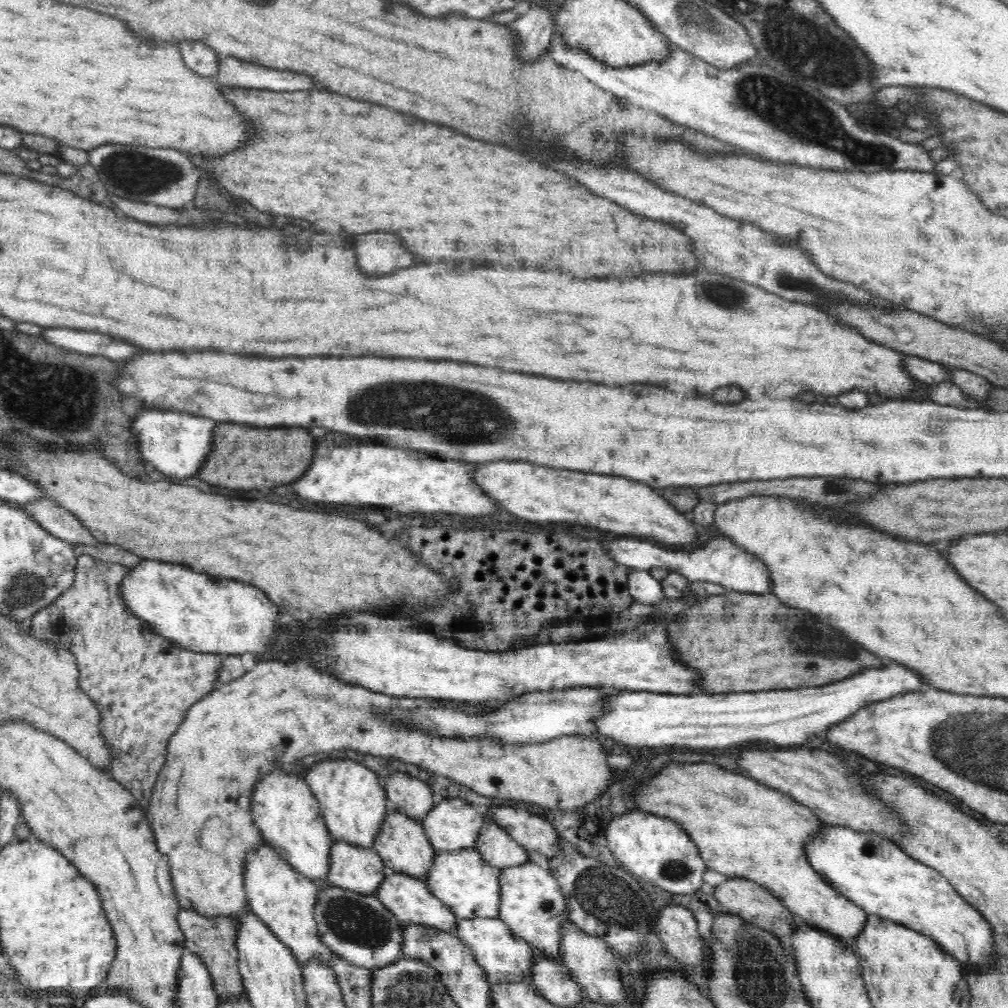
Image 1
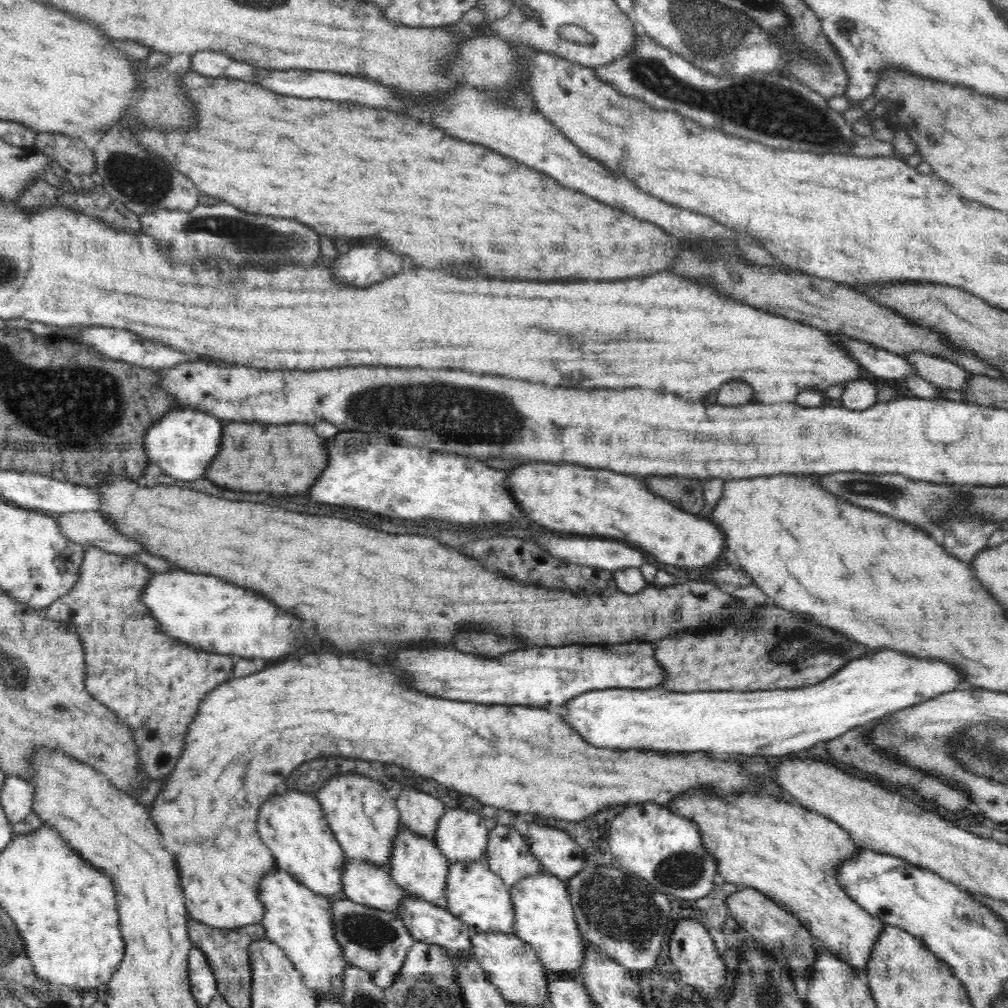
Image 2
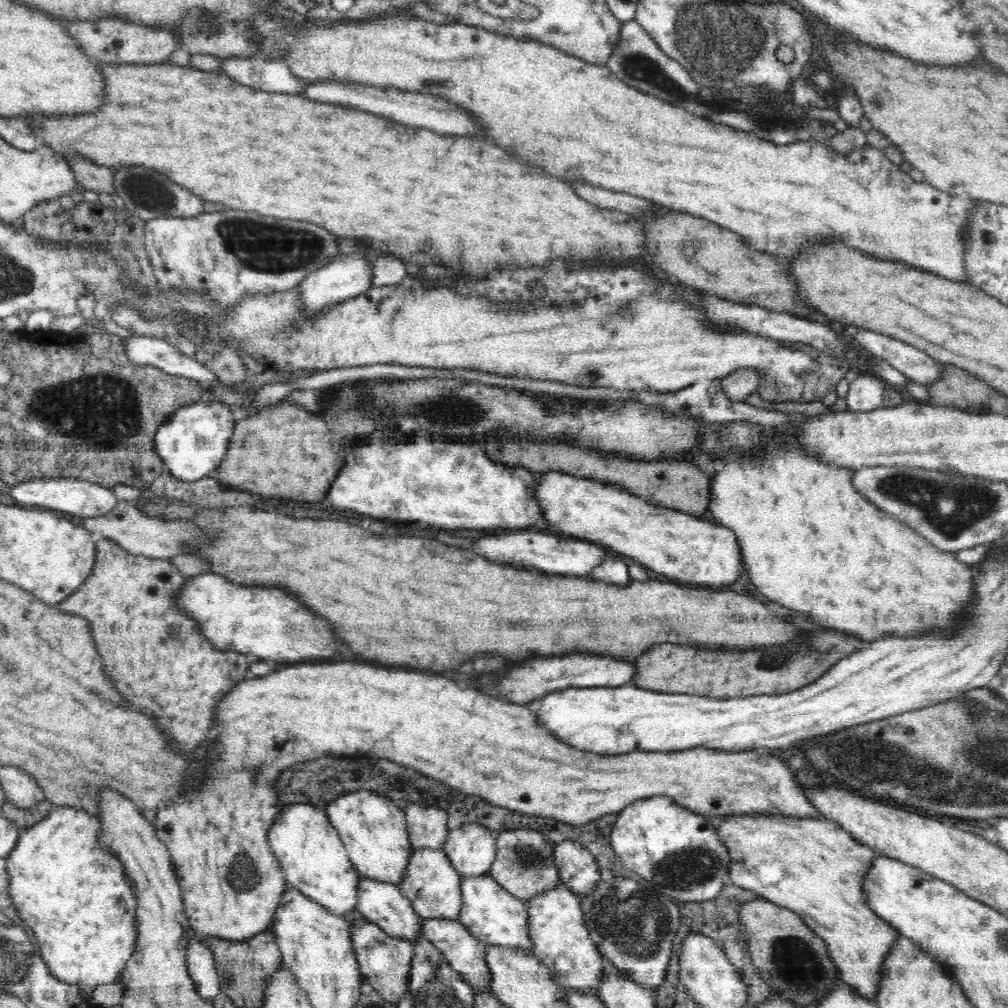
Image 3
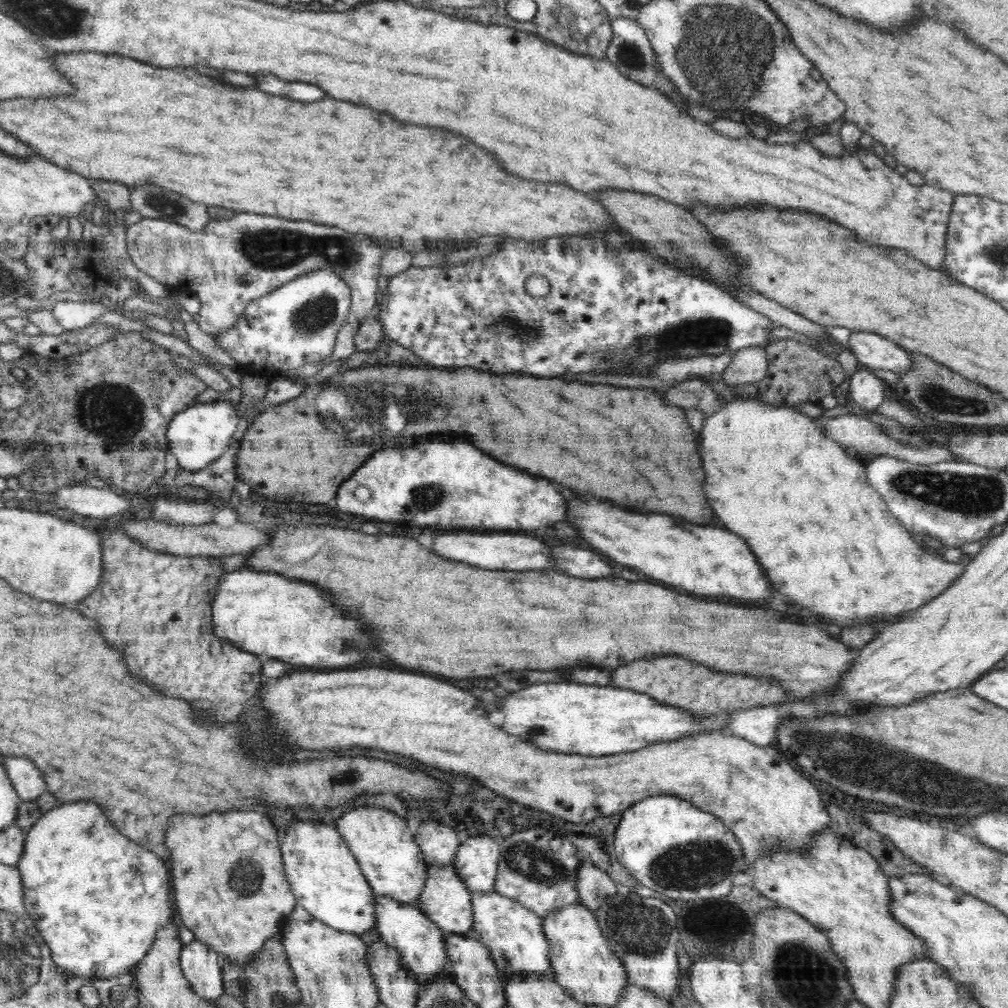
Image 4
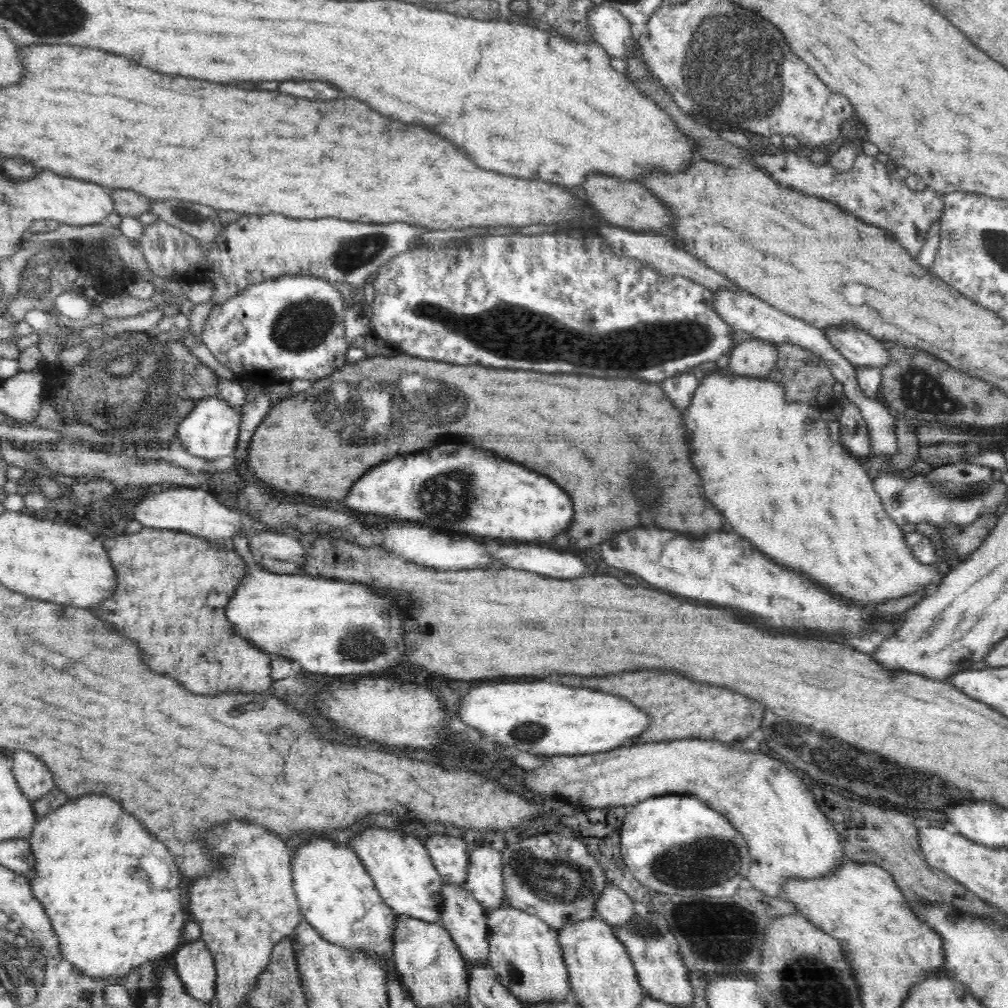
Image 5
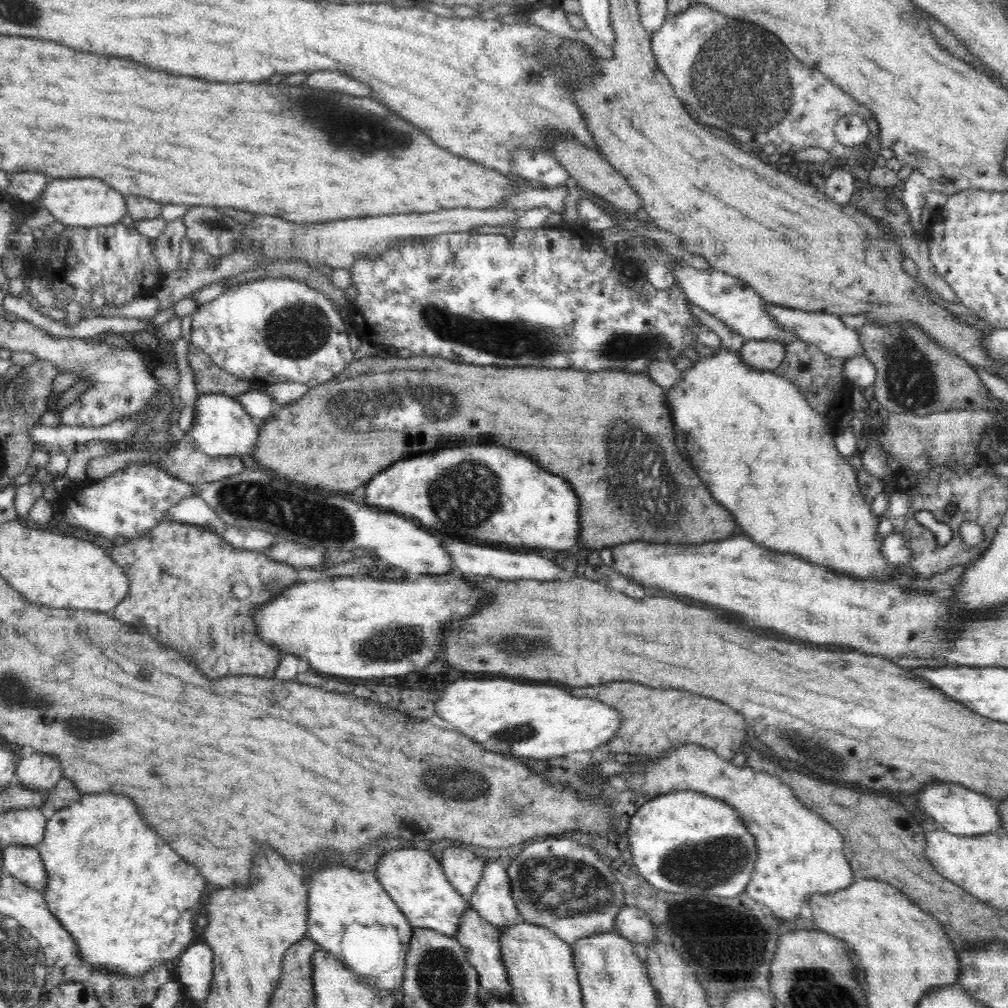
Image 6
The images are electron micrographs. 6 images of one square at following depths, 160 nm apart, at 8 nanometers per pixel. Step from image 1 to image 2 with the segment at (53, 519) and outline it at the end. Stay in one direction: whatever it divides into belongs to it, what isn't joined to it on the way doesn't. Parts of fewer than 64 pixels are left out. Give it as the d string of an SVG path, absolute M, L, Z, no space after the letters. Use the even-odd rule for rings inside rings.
M100 511L60 512L53 516L62 533L72 542L119 555L130 556L146 552L140 541L120 534L116 525L102 517Z

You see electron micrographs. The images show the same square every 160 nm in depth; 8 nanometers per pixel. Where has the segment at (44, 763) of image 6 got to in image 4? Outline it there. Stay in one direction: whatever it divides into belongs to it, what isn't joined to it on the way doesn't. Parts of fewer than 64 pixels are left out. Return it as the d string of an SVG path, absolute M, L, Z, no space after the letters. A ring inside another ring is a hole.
M6 757L5 770L21 801L38 799L47 792L40 770L28 758Z

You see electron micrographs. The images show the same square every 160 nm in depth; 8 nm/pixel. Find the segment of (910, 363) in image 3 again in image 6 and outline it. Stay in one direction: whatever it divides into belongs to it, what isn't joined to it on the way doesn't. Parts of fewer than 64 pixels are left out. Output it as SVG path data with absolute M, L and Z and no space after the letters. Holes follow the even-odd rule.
M766 303L766 313L781 326L784 330L795 334L803 342L815 345L820 351L829 354L834 358L851 359L853 356L863 354L862 345L856 329L848 328L840 317L834 314L820 314L805 312L804 310L793 310Z

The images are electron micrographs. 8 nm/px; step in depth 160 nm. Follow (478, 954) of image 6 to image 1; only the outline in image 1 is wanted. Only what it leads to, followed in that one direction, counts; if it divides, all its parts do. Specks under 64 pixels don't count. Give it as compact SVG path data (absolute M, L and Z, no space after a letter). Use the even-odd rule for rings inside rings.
M390 810L384 818L384 825L381 827L376 841L374 841L373 848L383 860L388 871L405 874L426 883L436 850L426 837L424 828L414 819L397 810Z

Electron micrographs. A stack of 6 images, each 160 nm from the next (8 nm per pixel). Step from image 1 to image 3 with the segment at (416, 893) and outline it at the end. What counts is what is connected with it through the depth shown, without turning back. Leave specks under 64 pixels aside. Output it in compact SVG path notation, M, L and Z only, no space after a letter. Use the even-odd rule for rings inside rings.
M439 918L422 919L422 938L428 939L436 948L444 954L447 963L456 972L462 974L462 980L471 986L471 989L478 994L478 991L486 992L491 990L490 969L486 963L486 950L488 945L482 944L459 920L440 920Z

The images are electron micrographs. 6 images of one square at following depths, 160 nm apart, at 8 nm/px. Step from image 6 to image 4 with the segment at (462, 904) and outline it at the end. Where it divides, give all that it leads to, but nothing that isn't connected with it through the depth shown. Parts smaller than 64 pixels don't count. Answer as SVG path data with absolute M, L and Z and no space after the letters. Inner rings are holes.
M358 808L339 818L337 830L358 861L375 896L390 897L392 901L417 907L429 866L421 858L420 847L406 823L399 815L380 808Z

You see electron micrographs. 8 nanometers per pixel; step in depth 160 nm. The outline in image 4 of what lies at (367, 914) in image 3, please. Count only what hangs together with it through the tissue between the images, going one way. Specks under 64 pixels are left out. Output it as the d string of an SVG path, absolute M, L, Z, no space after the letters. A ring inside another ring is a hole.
M375 896L376 925L380 939L399 952L402 966L415 974L418 984L432 984L440 972L450 969L444 932L418 908L392 901L390 897Z

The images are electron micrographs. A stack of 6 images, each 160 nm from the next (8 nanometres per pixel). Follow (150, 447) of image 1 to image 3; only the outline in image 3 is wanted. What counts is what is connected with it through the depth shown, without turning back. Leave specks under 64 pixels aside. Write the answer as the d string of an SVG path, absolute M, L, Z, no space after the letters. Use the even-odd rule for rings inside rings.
M216 400L192 403L176 410L154 434L154 447L174 477L186 482L208 477L222 462L238 415Z

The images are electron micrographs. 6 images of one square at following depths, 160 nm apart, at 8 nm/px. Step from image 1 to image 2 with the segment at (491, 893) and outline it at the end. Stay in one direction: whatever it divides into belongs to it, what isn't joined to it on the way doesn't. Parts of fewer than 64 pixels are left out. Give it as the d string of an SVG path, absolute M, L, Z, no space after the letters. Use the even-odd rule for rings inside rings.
M484 859L476 862L454 862L446 876L447 909L477 932L514 933L514 908L510 887L492 872Z

